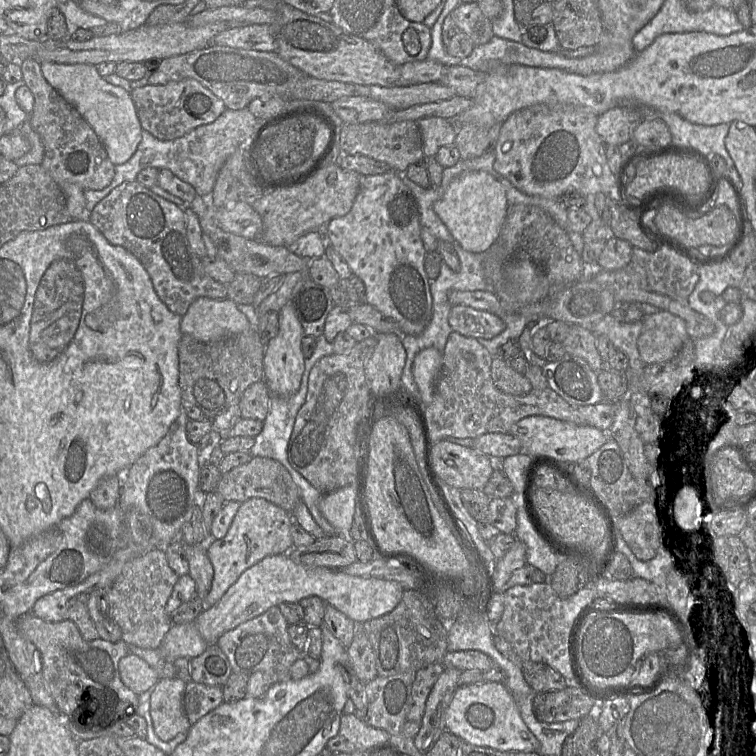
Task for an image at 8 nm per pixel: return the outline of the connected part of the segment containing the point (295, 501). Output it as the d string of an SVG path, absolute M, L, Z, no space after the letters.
M252 457L248 463L223 474L215 491L224 502L243 503L252 498L262 498L282 508L289 514L301 502L300 490L287 469L278 461L264 457Z

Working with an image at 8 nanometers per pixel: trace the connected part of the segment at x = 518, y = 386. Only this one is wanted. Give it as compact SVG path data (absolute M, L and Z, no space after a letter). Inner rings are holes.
M498 356L492 359L491 377L495 386L506 394L522 396L533 389L525 375L515 371Z

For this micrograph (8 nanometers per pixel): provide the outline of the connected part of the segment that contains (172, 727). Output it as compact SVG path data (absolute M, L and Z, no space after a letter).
M162 678L154 686L150 698L150 716L156 735L170 741L191 728L185 710L186 683L177 678Z

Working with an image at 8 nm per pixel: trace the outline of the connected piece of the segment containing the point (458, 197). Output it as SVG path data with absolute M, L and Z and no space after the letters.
M483 171L463 172L453 179L433 209L460 246L472 253L487 251L497 240L508 212L504 187Z

